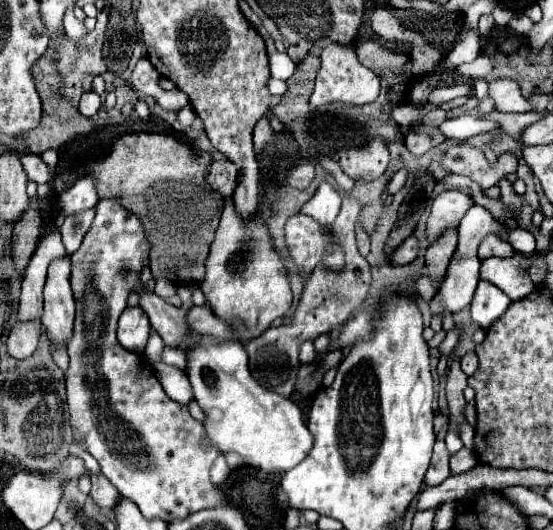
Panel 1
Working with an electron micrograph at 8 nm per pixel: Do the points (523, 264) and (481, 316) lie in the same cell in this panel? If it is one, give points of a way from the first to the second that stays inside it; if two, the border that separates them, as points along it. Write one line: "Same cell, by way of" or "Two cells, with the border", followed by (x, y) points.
Two cells, with the border (481, 279), (487, 280), (488, 282), (494, 284), (494, 286), (500, 288), (500, 290), (503, 290), (513, 301)

